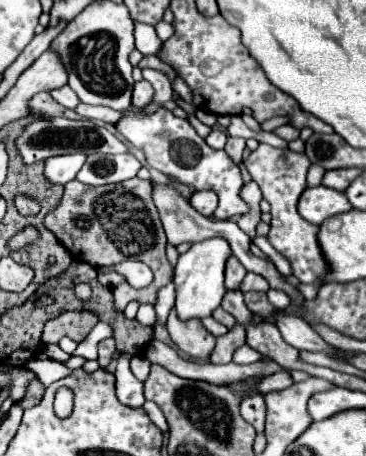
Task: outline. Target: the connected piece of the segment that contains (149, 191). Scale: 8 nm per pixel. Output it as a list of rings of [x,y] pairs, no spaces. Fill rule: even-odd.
[[[133,177],[117,185],[91,187],[79,181],[69,181],[65,193],[55,211],[45,217],[45,227],[65,245],[65,249],[94,268],[119,263],[119,261],[143,261],[148,264],[155,275],[149,289],[138,290],[127,282],[113,288],[114,303],[119,309],[125,309],[129,301],[149,303],[149,295],[167,283],[173,281],[173,265],[165,257],[165,231],[153,203],[153,185],[151,181]],[[107,225],[107,229],[105,229]]]

